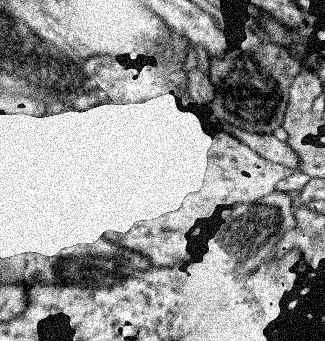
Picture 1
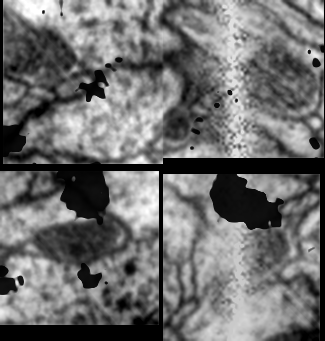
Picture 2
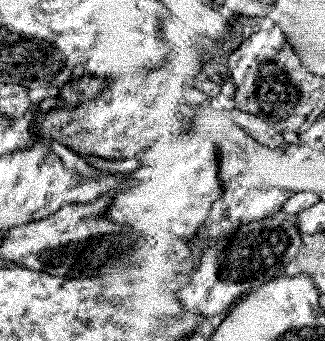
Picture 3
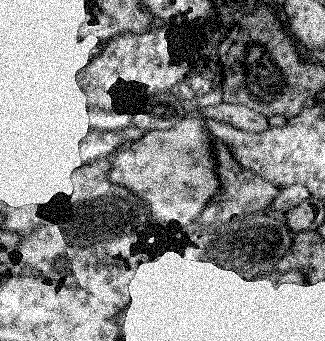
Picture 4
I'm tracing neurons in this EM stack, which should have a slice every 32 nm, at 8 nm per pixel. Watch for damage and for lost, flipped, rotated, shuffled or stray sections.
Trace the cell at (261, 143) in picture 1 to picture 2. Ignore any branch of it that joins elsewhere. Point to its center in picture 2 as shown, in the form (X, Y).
(294, 134)

